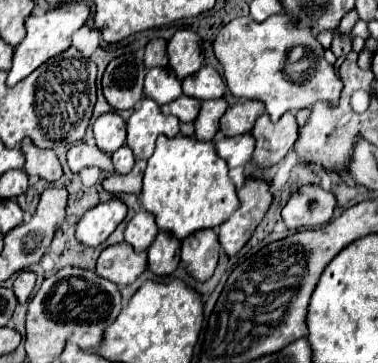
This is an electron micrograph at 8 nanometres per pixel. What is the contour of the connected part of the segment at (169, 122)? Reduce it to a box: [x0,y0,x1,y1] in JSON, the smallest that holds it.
[127,99,179,159]

